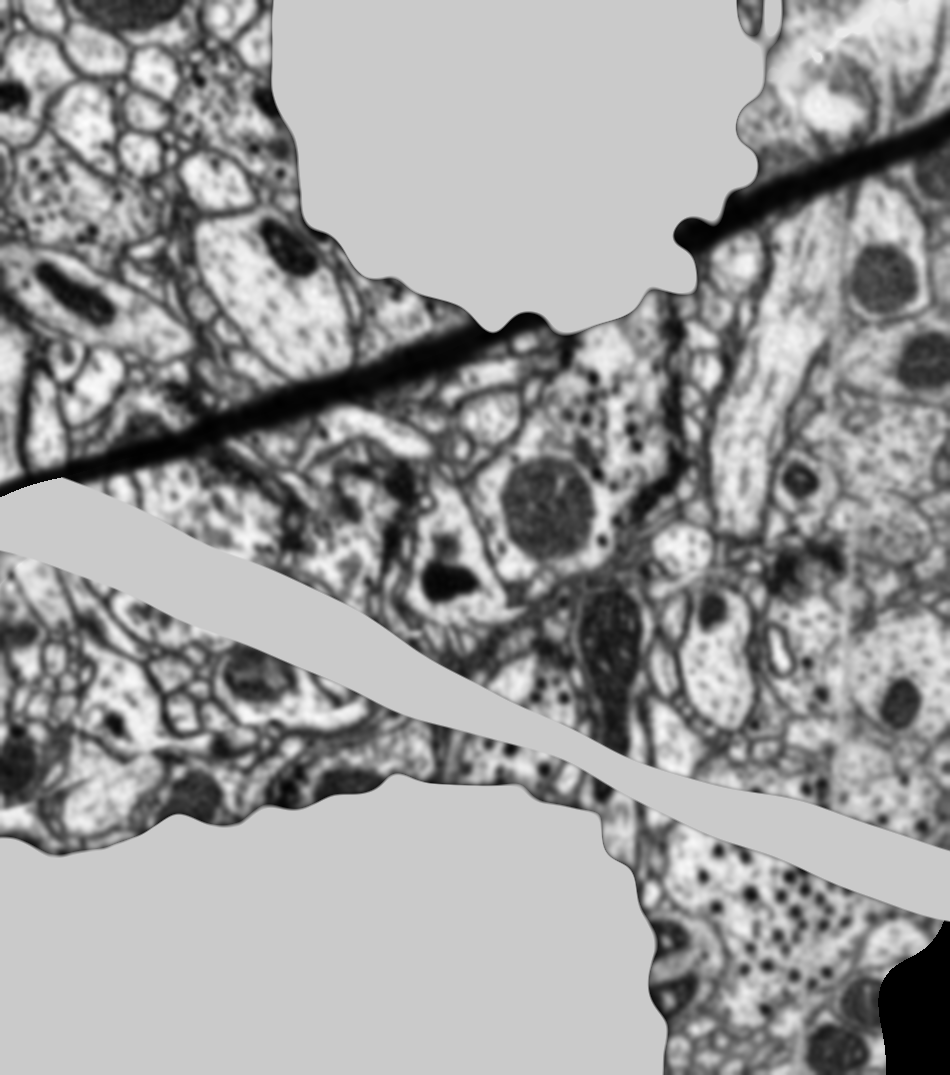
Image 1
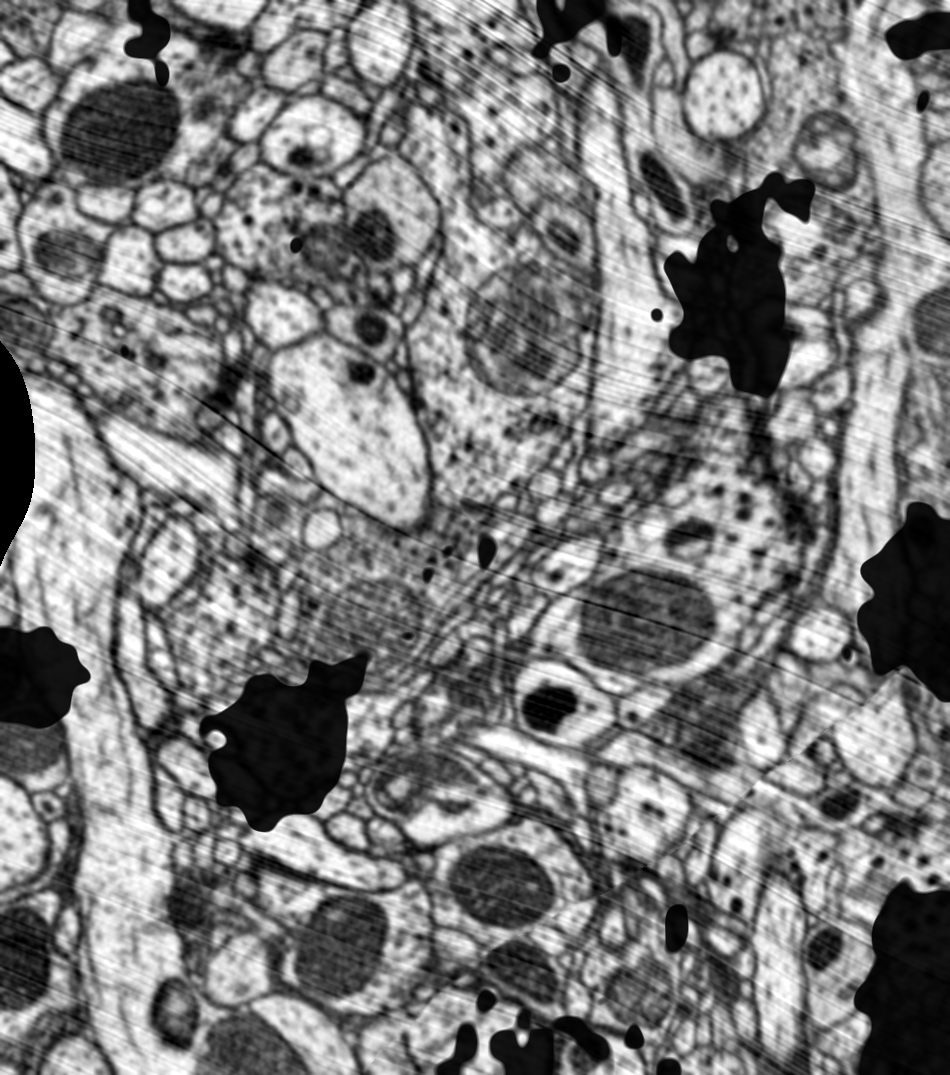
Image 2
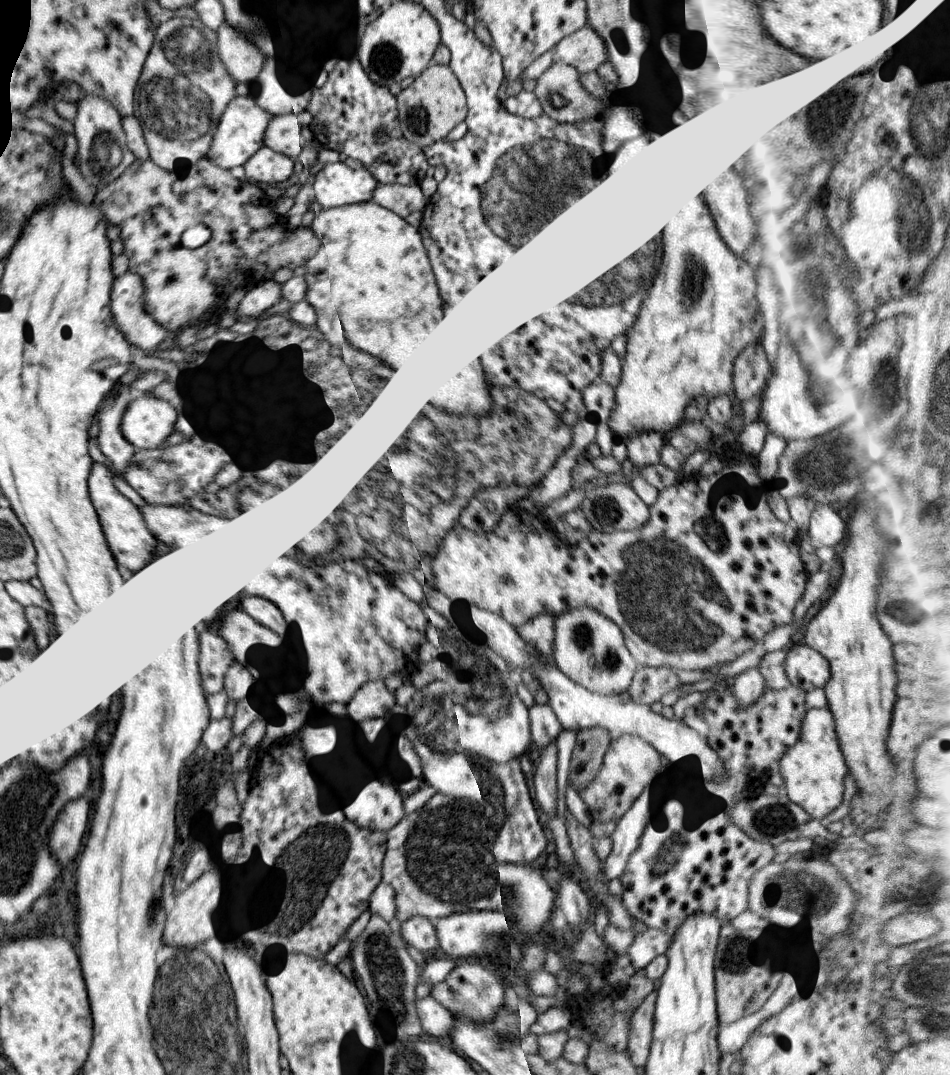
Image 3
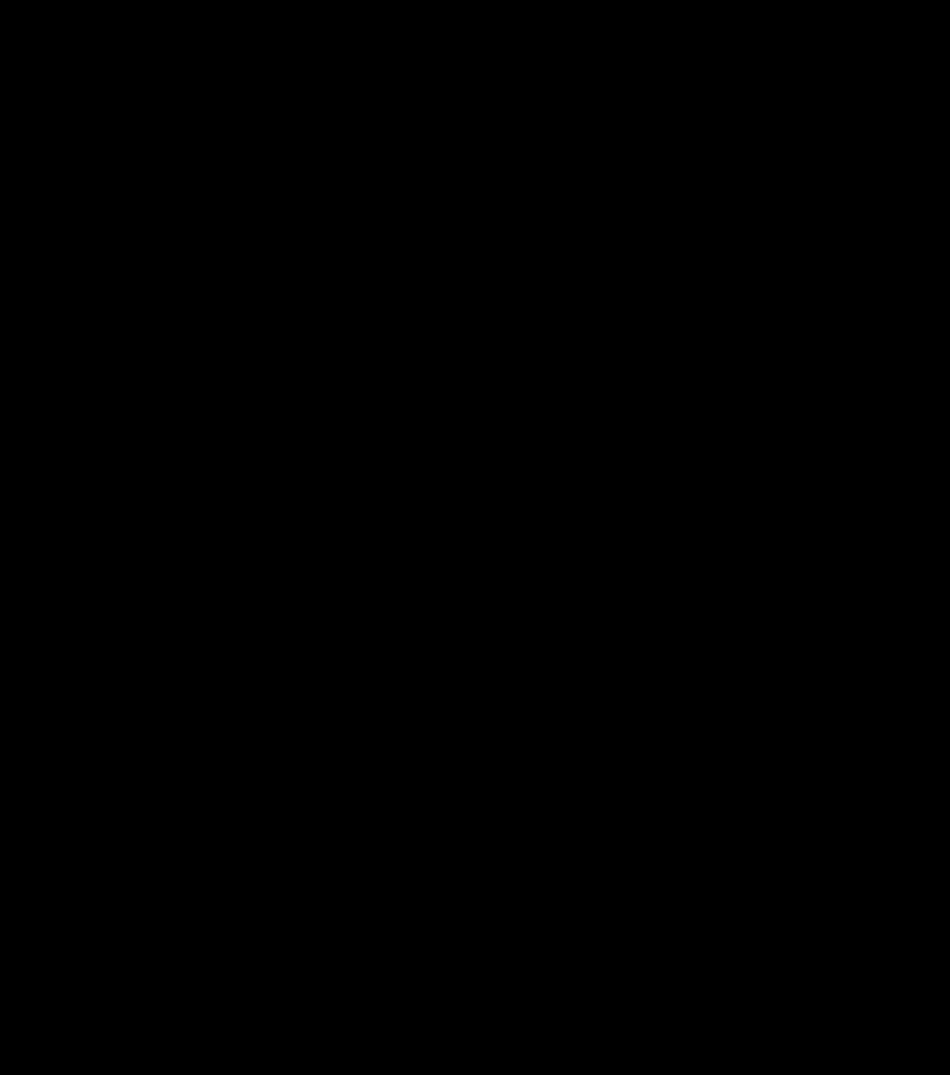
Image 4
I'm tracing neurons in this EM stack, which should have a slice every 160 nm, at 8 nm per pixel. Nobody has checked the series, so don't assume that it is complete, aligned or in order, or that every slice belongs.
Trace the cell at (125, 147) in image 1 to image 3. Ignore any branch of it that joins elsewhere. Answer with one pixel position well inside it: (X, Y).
(267, 167)

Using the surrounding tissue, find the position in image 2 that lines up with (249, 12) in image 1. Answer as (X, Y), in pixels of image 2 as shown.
(259, 114)

